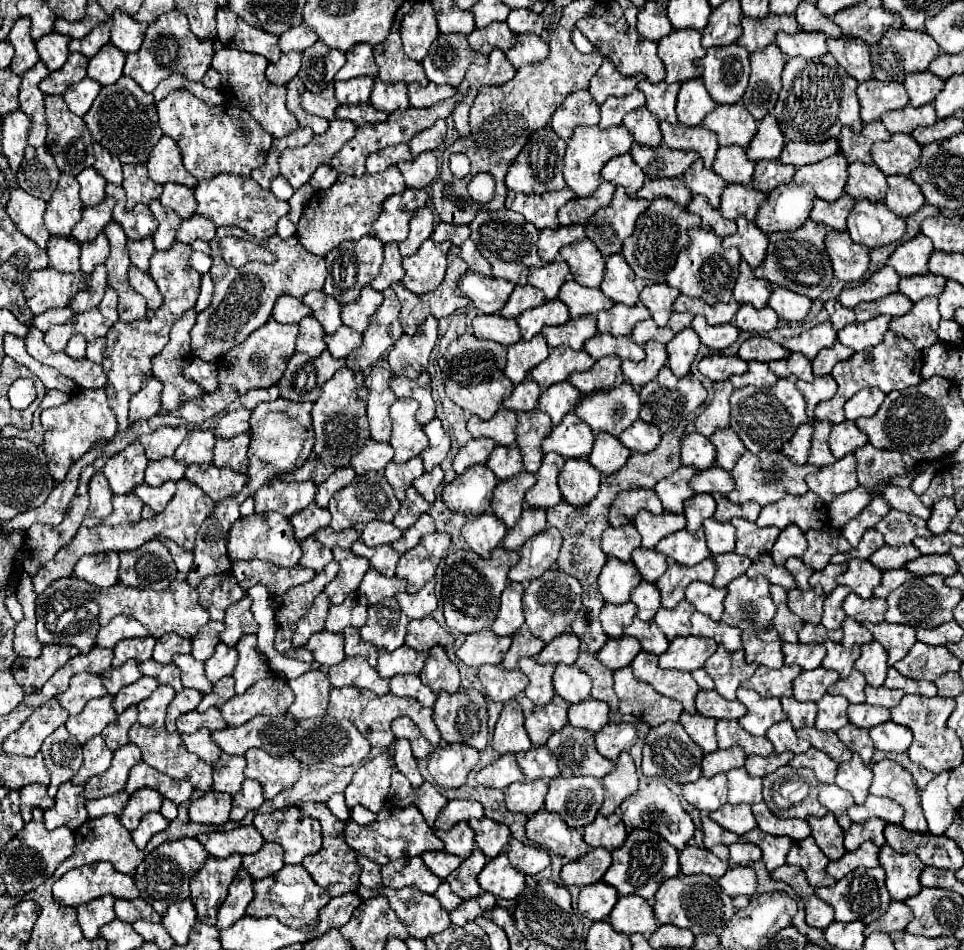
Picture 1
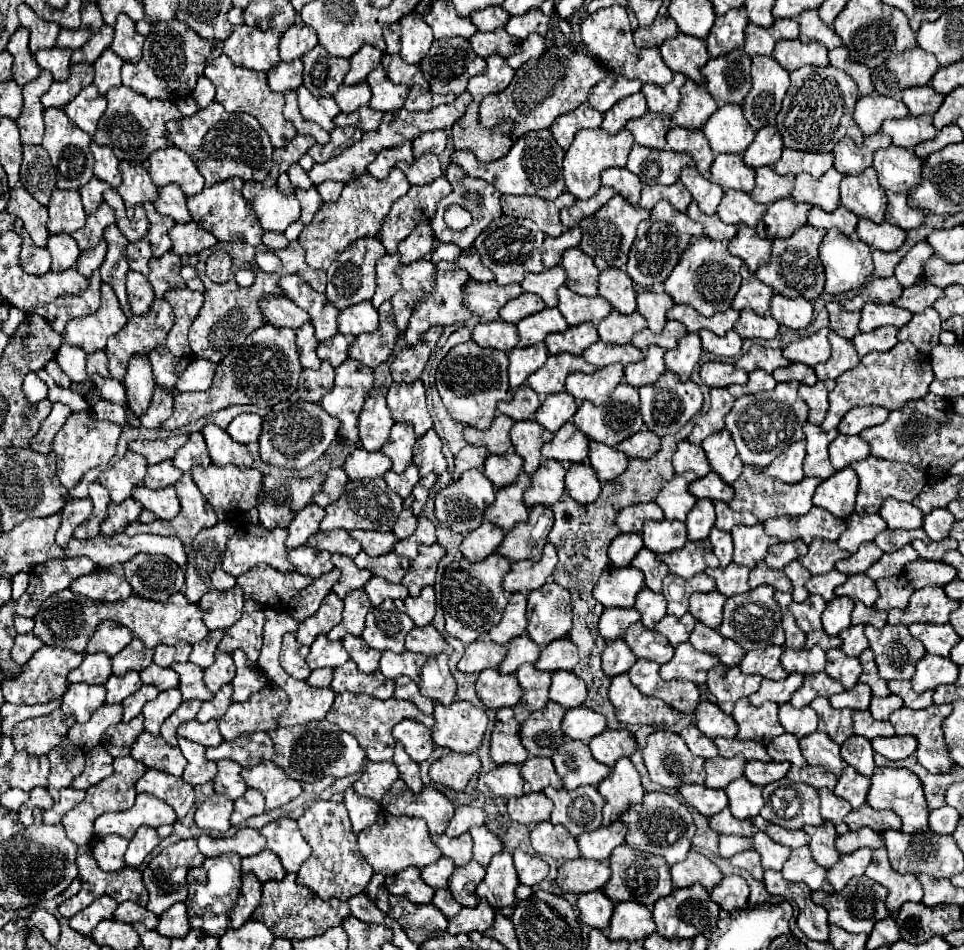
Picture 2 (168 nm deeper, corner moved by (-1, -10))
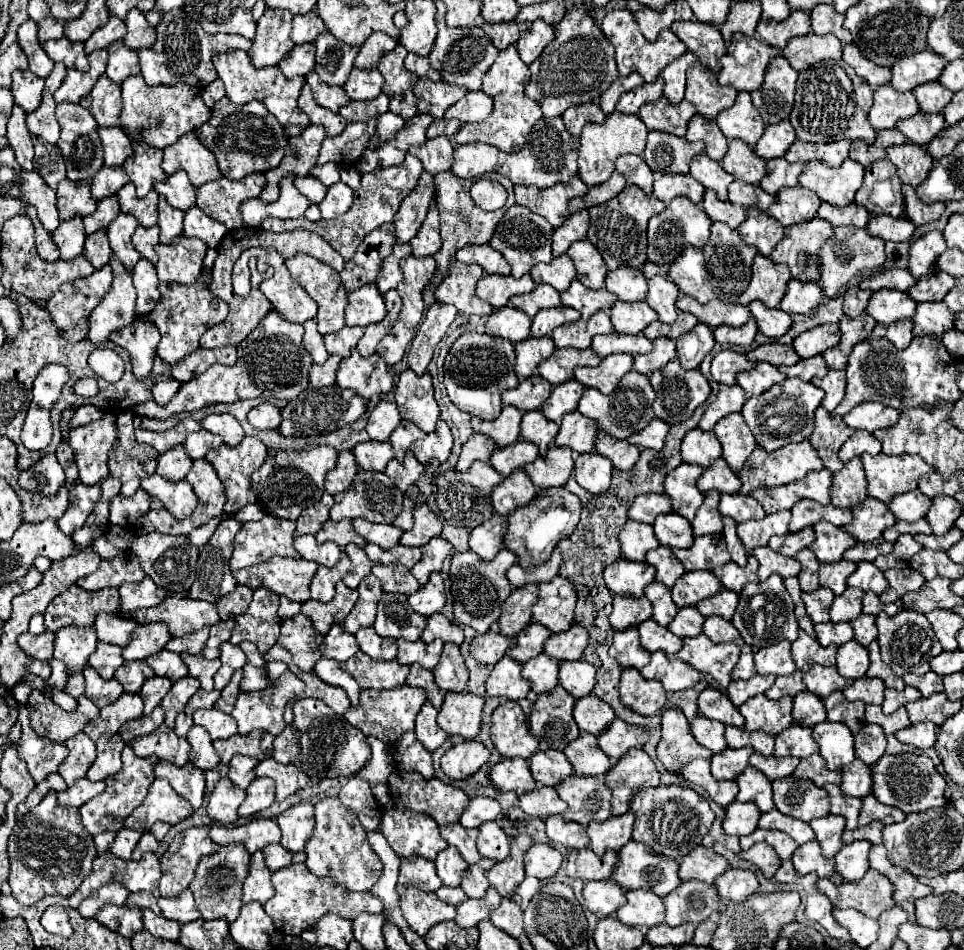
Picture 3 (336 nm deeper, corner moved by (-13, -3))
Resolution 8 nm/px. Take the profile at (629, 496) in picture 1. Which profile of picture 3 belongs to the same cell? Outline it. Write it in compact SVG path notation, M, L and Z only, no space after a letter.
M646 493L646 495L638 495L632 503L632 507L628 509L628 517L632 521L640 521L640 523L654 523L654 519L662 513L670 513L672 511L672 503L670 497L664 493Z

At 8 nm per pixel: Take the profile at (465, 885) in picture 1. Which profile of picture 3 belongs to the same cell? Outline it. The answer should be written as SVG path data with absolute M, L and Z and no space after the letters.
M480 859L478 863L474 863L474 865L470 865L470 867L466 869L460 887L464 889L464 893L466 893L468 897L474 897L474 899L484 897L486 889L490 887L490 883L488 883L488 879L486 879L486 871L488 871L494 863L496 863L494 859Z

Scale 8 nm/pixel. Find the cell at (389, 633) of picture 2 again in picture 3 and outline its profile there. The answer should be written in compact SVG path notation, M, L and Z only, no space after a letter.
M384 593L380 597L380 601L378 601L378 613L376 613L376 621L374 621L374 629L376 629L378 635L390 637L390 639L404 637L406 641L418 641L420 635L422 635L422 631L424 631L424 627L426 627L426 617L418 615L410 607L406 595L400 595L400 593Z

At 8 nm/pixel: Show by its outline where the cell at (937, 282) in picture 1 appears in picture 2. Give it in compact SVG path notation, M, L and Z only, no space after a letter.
M920 280L916 282L914 286L910 288L904 288L902 296L898 298L898 302L894 302L898 308L906 308L910 312L924 312L928 306L932 306L938 298L942 298L944 290L934 286L934 284L928 284L926 280Z

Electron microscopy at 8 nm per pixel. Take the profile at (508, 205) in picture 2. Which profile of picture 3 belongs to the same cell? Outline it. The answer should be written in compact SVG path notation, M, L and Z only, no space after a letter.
M574 175L574 179L570 179L570 183L556 183L550 189L514 185L516 203L546 217L546 221L552 227L560 227L566 221L566 217L570 215L568 199L586 195L586 191L588 191L588 187L586 187L586 183L582 183L582 179L578 175Z

